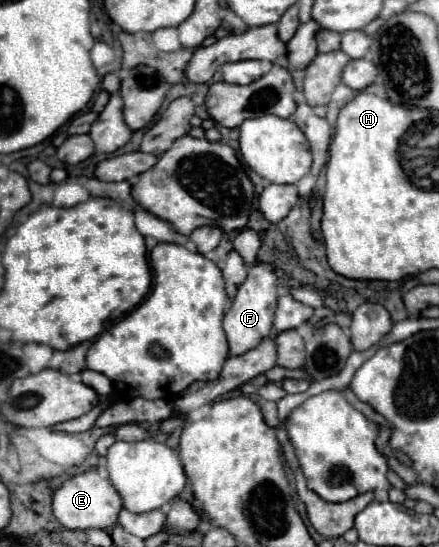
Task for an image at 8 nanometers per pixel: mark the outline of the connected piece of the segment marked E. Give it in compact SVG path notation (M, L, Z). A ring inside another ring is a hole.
M91 469L81 475L71 477L53 495L53 515L67 529L79 529L79 531L113 529L119 523L117 517L119 517L121 509L123 509L121 495L115 491L111 481L107 479L107 473L103 473L99 469Z

